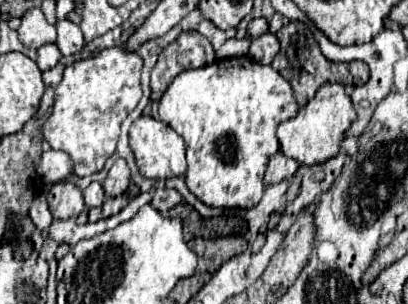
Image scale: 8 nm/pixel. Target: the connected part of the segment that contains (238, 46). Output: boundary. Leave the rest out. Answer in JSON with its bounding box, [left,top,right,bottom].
[216,39,250,59]

